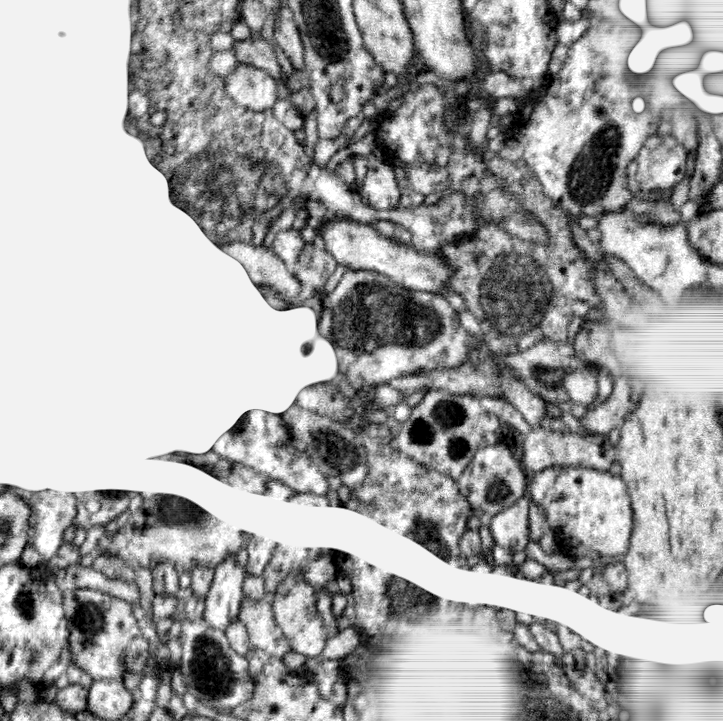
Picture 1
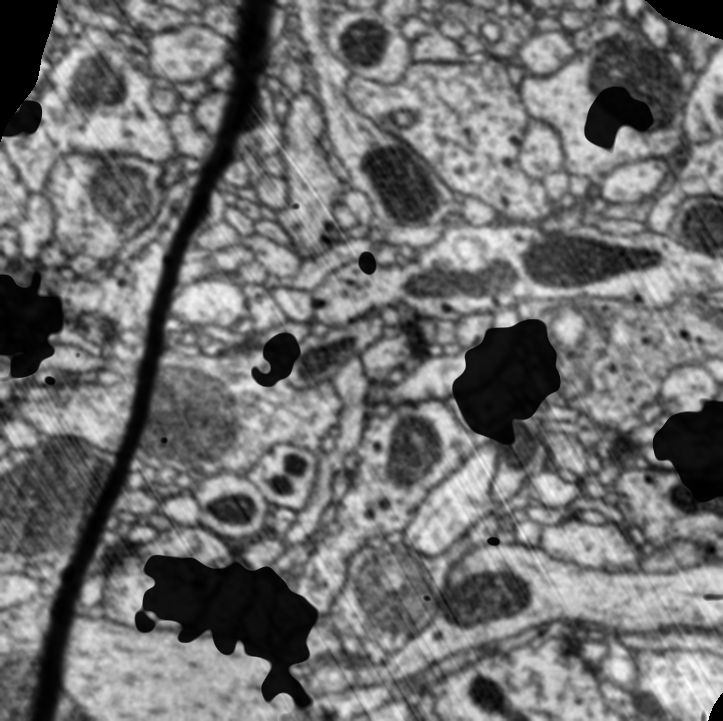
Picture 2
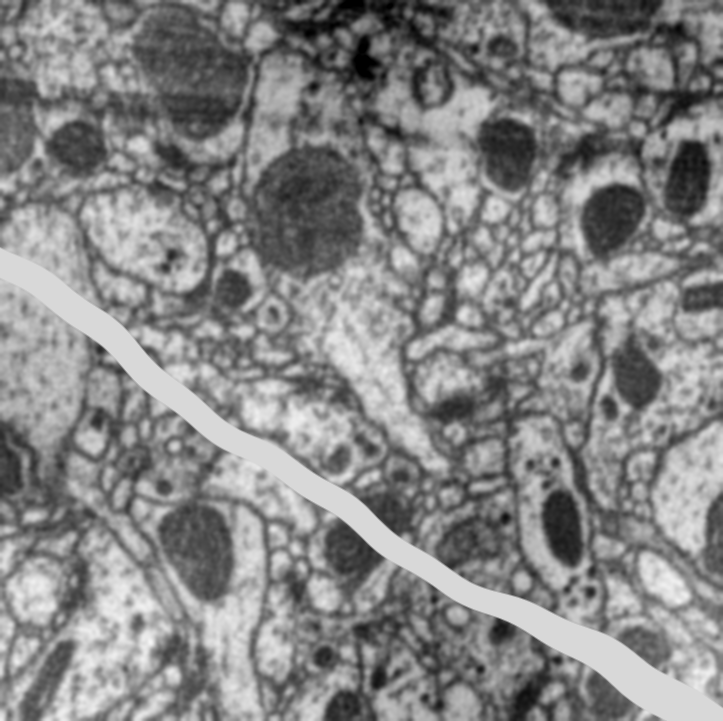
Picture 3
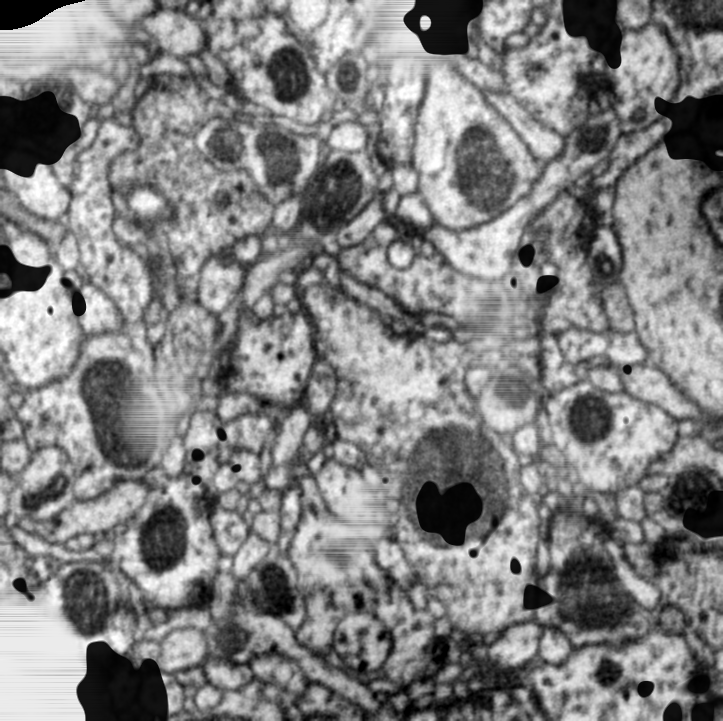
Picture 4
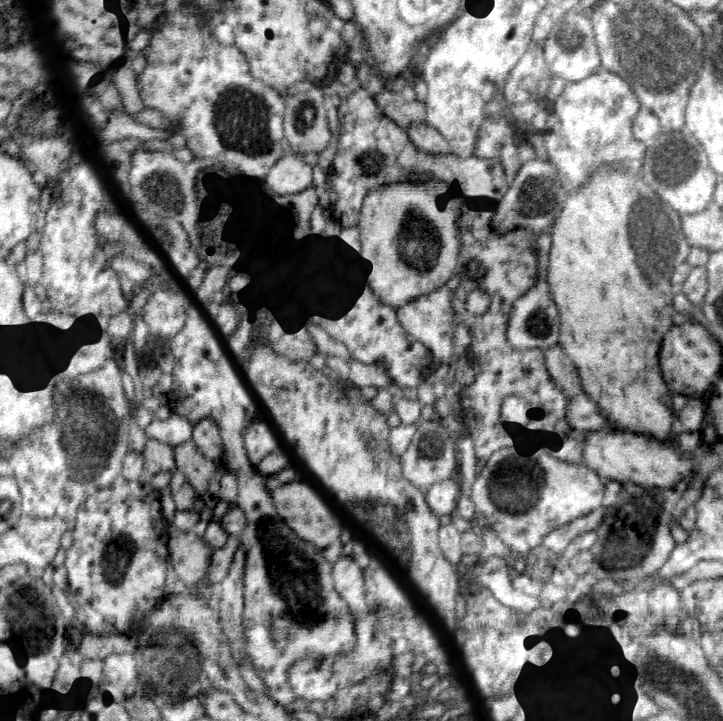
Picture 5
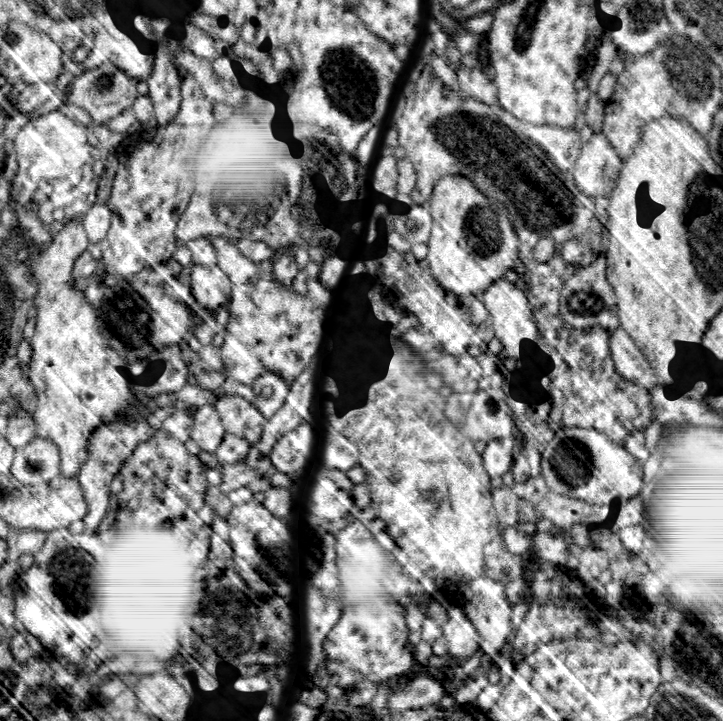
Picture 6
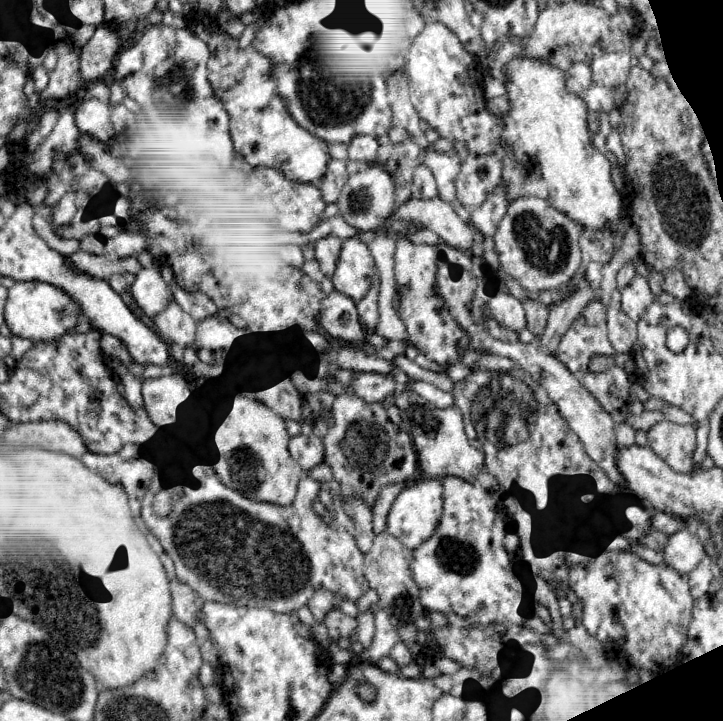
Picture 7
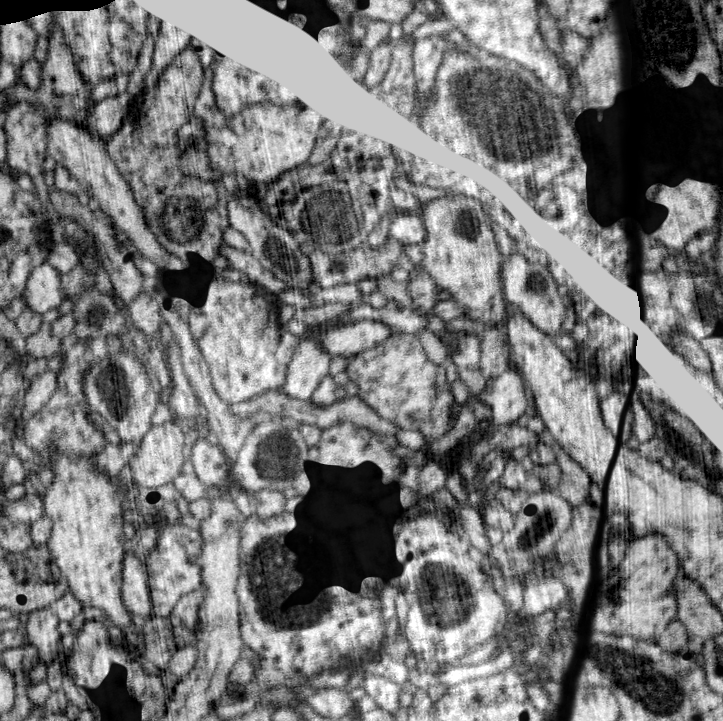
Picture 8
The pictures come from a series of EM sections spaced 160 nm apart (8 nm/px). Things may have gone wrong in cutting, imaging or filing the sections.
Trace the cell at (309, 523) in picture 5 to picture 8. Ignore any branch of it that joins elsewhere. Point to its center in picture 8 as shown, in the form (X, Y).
(351, 460)

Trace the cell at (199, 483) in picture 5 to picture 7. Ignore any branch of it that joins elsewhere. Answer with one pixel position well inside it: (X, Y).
(436, 214)

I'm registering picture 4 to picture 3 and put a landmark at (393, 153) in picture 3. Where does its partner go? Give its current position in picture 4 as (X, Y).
(383, 566)

